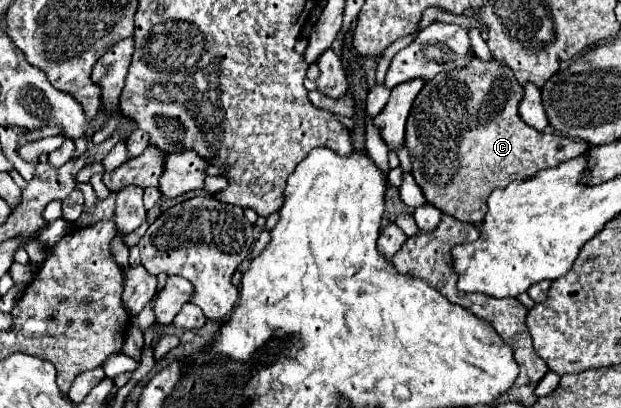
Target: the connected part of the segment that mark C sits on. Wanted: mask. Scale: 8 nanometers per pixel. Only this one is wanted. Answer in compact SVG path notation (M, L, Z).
M475 58L465 70L437 74L421 88L411 106L411 116L407 118L405 146L413 160L413 178L421 186L431 206L439 208L443 214L455 216L461 222L481 224L487 212L487 198L495 188L505 188L513 180L527 180L539 170L557 166L559 162L575 158L589 148L587 142L577 142L565 136L545 134L529 128L519 116L521 100L523 90L519 90L511 70L497 60L485 62Z

